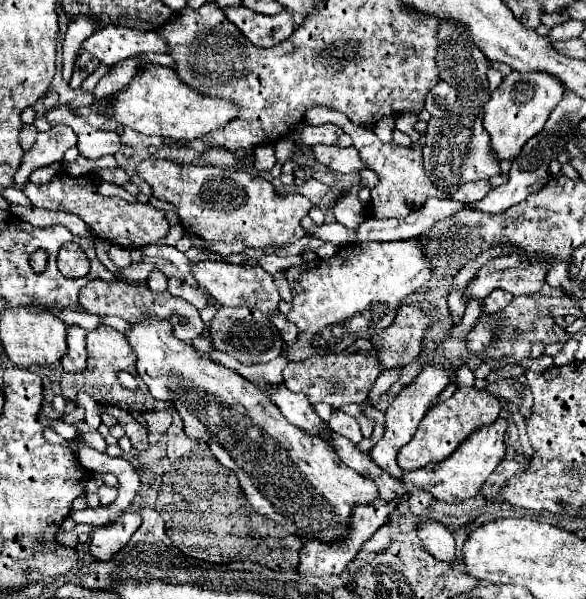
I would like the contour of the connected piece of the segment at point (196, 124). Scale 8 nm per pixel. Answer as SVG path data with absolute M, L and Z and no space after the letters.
M146 66L134 76L134 80L122 88L120 96L114 100L102 98L94 102L94 108L102 114L114 118L122 126L130 126L136 132L148 136L162 136L172 140L196 140L222 126L226 126L236 114L238 106L224 98L202 96L194 88L186 86L172 68Z

